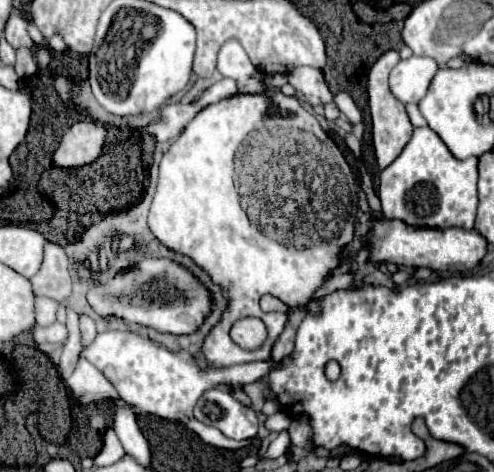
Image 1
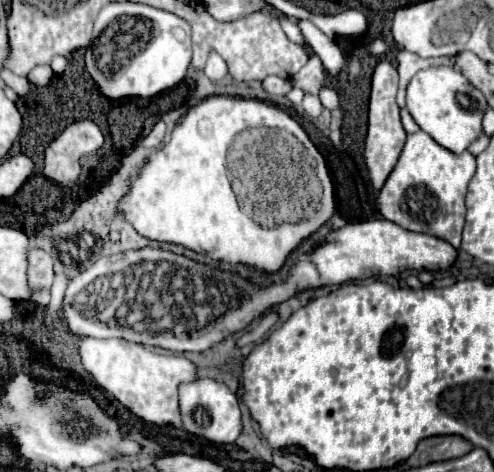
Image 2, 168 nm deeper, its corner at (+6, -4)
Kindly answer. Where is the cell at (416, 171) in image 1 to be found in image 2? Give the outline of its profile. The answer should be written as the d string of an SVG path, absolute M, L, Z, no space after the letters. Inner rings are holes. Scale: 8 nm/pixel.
M418 130L416 134L408 136L396 168L378 194L380 214L386 220L402 226L404 230L430 234L458 248L462 242L466 214L466 186L474 172L476 158L468 150L464 150L462 154L454 154L434 142L432 136Z

